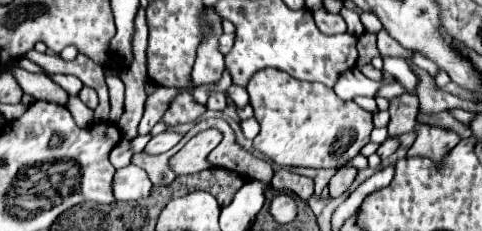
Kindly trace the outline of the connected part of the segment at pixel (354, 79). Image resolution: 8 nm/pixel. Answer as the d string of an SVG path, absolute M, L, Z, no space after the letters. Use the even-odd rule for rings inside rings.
M357 67L349 69L349 73L341 73L337 85L333 87L335 93L341 99L353 99L355 95L365 95L365 97L373 97L375 91L383 85L383 83L391 83L393 77L389 77L389 73L385 73L385 79L381 83L367 79Z

